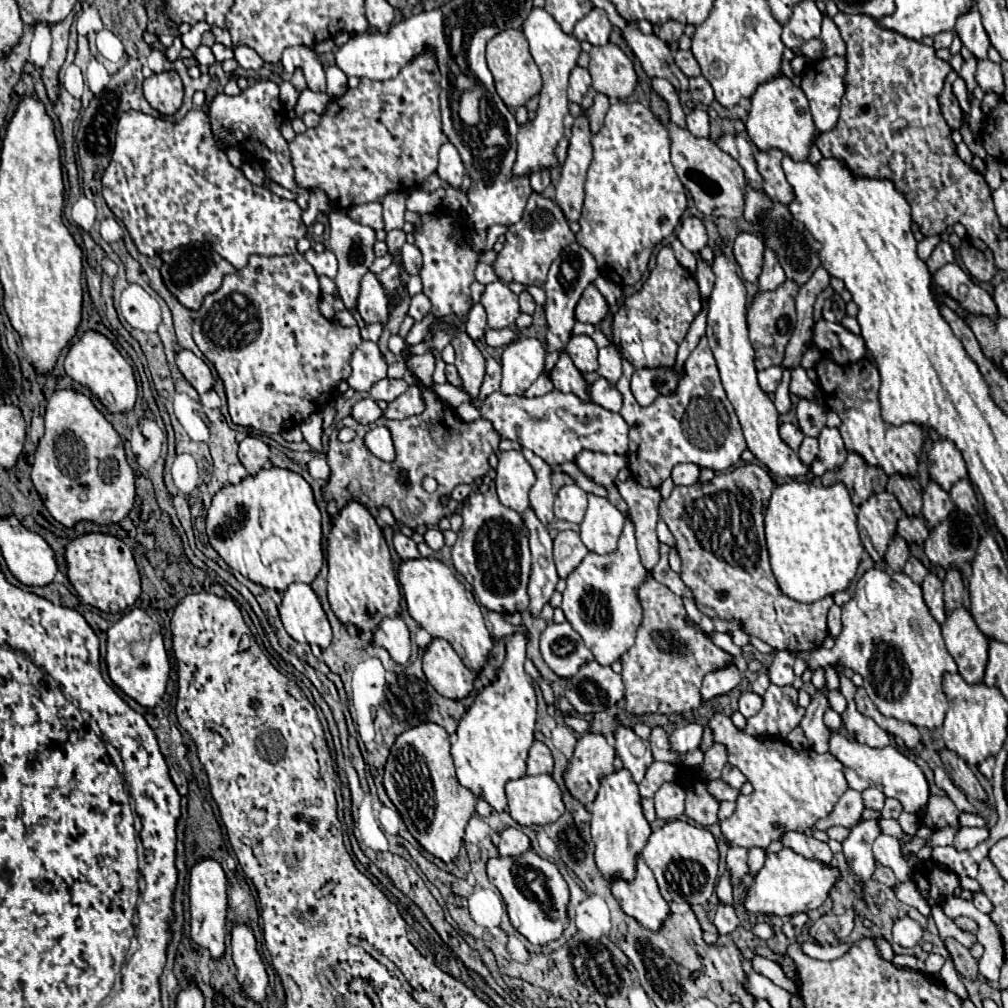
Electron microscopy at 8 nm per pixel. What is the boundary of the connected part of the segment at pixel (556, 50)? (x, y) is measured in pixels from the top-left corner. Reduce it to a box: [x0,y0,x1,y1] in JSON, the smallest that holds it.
[513,7,581,177]

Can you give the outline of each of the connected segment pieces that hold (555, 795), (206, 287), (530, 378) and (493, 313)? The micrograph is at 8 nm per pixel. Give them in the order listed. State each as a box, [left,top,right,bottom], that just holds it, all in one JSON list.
[[507,775,563,827],[161,243,235,311],[501,339,545,395],[481,281,519,329]]

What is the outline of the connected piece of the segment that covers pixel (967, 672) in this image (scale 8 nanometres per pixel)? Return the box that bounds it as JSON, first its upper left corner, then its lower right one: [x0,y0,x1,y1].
[941,607,989,685]

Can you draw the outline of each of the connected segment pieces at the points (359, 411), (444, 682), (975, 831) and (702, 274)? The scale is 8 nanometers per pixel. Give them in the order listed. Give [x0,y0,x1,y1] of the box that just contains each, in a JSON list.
[[351,397,383,425],[423,637,473,699],[953,827,989,851],[695,253,715,299]]

